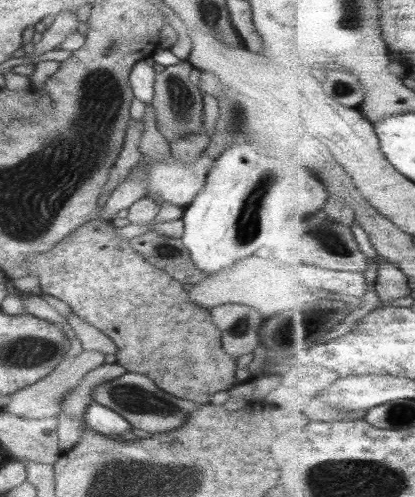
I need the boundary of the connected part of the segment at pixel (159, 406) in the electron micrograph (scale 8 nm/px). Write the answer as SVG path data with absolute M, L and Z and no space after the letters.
M126 372L120 377L98 384L91 393L94 402L119 413L136 429L143 429L151 434L170 431L181 426L186 418L201 404L176 397L160 389L148 376Z

